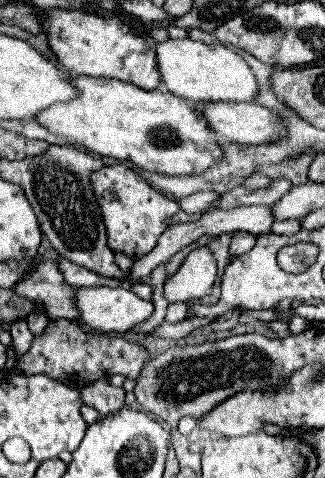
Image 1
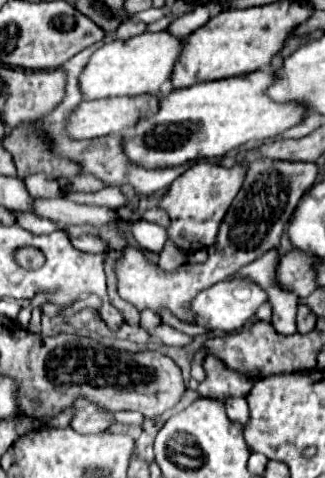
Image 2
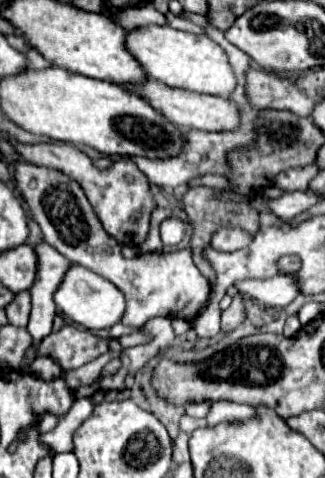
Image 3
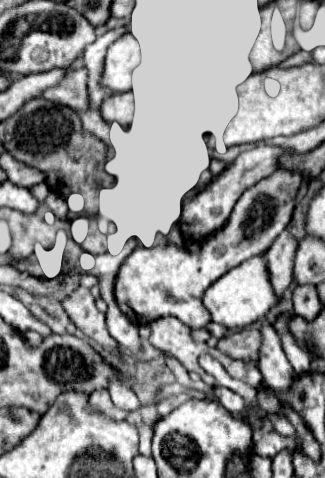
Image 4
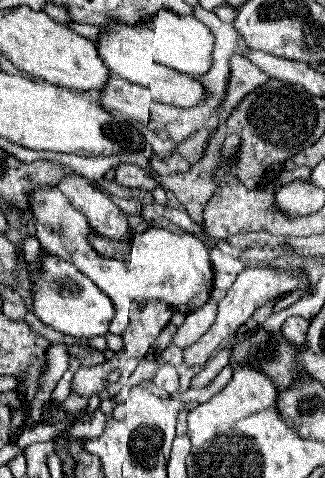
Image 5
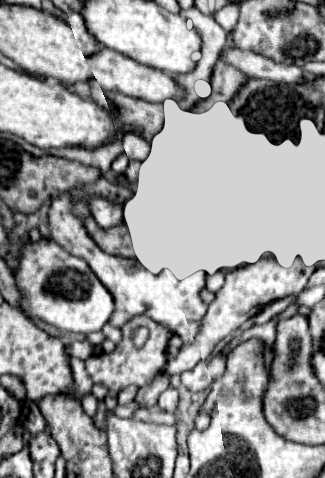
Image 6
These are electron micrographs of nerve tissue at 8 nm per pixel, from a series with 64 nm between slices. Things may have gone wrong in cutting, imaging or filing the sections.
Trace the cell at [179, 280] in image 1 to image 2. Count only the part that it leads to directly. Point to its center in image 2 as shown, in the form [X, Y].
[269, 194]

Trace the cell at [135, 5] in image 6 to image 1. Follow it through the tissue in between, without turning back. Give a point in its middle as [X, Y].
[196, 72]

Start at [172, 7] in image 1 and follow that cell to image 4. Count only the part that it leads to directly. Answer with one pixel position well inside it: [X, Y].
[122, 5]

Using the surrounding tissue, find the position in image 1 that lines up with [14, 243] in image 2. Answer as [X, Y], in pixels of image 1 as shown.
[310, 243]

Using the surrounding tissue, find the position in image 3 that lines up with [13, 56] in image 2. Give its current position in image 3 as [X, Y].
[311, 56]

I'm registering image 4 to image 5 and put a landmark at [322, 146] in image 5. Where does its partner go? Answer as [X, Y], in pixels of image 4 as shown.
[4, 160]

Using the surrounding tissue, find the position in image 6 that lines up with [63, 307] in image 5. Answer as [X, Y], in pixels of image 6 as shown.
[68, 304]

